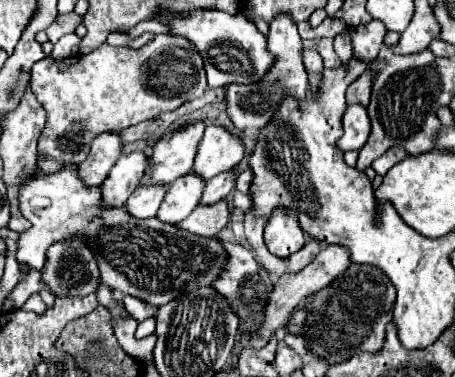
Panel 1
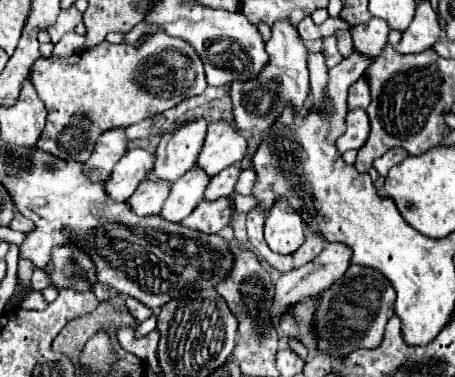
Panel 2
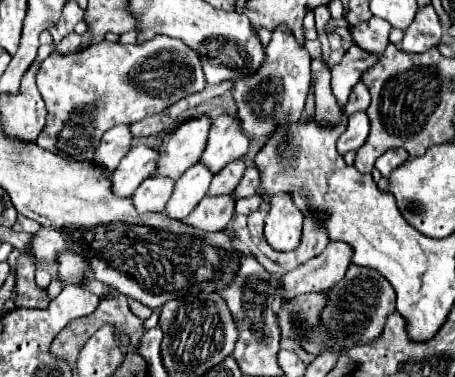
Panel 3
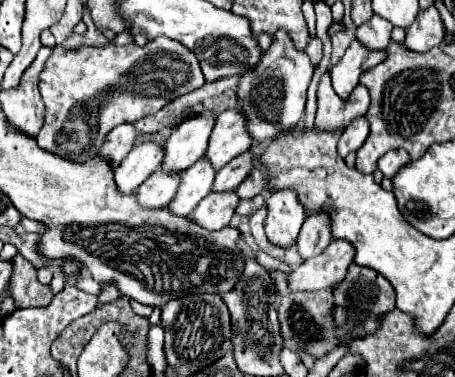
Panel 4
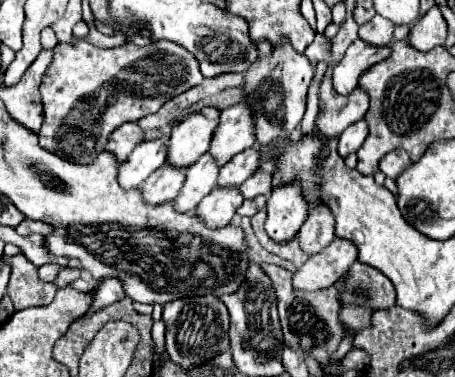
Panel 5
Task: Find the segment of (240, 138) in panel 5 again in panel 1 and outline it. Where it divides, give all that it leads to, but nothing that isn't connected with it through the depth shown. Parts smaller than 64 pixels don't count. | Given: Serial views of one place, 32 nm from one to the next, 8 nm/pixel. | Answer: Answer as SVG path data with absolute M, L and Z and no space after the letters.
M206 126L198 144L192 172L202 180L210 180L222 172L228 172L240 164L244 156L242 140L232 136L220 126Z

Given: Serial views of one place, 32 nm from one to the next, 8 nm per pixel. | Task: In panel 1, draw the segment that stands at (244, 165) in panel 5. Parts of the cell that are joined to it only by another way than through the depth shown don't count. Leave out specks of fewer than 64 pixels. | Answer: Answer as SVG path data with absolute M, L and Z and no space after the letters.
M222 172L220 176L214 176L212 180L206 182L200 204L208 206L208 204L216 204L220 200L224 200L234 188L234 172Z

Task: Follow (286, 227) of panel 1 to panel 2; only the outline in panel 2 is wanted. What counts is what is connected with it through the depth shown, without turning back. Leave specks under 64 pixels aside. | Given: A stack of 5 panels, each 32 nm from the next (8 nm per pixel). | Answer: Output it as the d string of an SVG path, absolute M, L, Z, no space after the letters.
M282 200L280 204L274 204L266 216L264 240L268 248L278 254L292 254L304 242L304 224L300 224L300 216L296 216Z

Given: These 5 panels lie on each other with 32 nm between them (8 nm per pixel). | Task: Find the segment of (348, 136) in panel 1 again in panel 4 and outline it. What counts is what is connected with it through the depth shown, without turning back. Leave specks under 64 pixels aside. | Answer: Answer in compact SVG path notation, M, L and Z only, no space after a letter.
M366 116L354 118L346 126L346 130L342 132L342 136L338 140L338 154L346 156L350 150L358 150L364 144L366 136L368 136L368 120L366 120Z

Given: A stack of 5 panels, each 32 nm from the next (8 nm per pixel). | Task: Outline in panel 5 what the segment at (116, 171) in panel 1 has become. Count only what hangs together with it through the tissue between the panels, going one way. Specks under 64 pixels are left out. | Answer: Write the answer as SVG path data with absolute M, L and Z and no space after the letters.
M162 140L140 142L118 166L118 184L124 190L140 188L144 180L166 162L166 144Z

